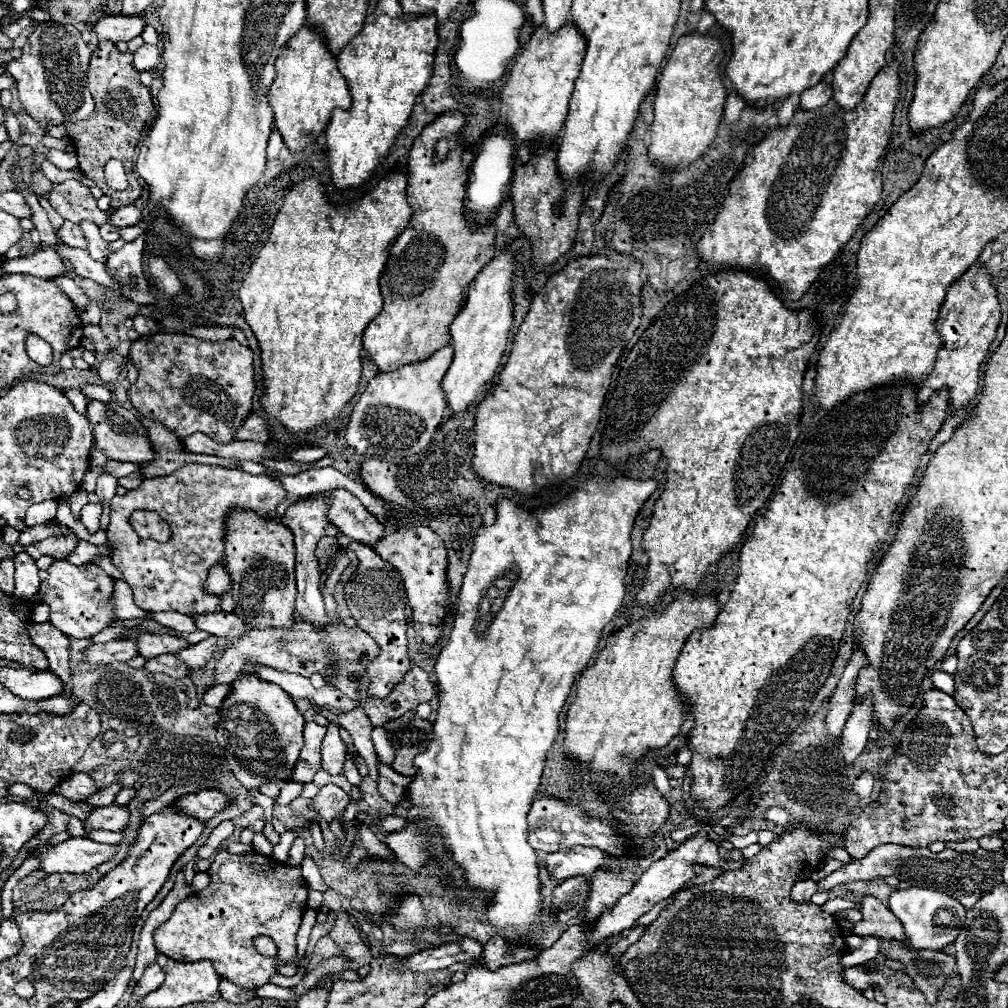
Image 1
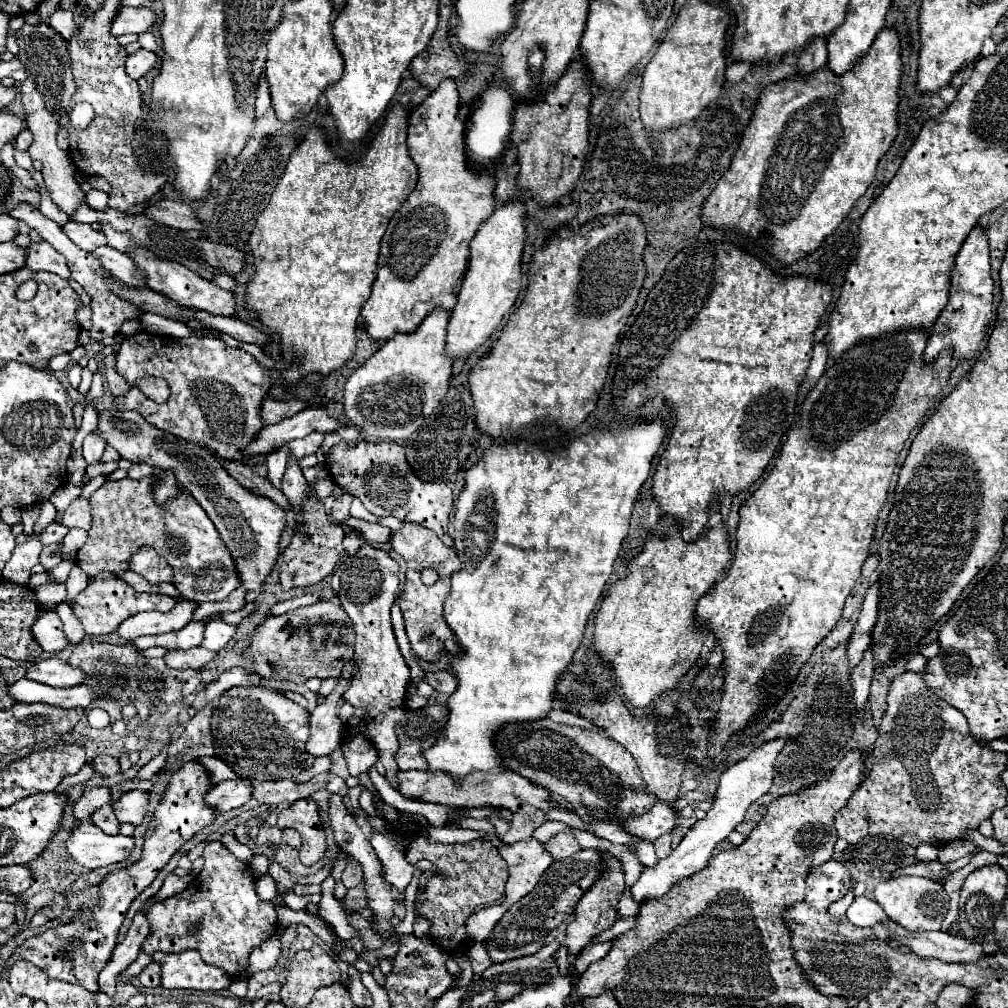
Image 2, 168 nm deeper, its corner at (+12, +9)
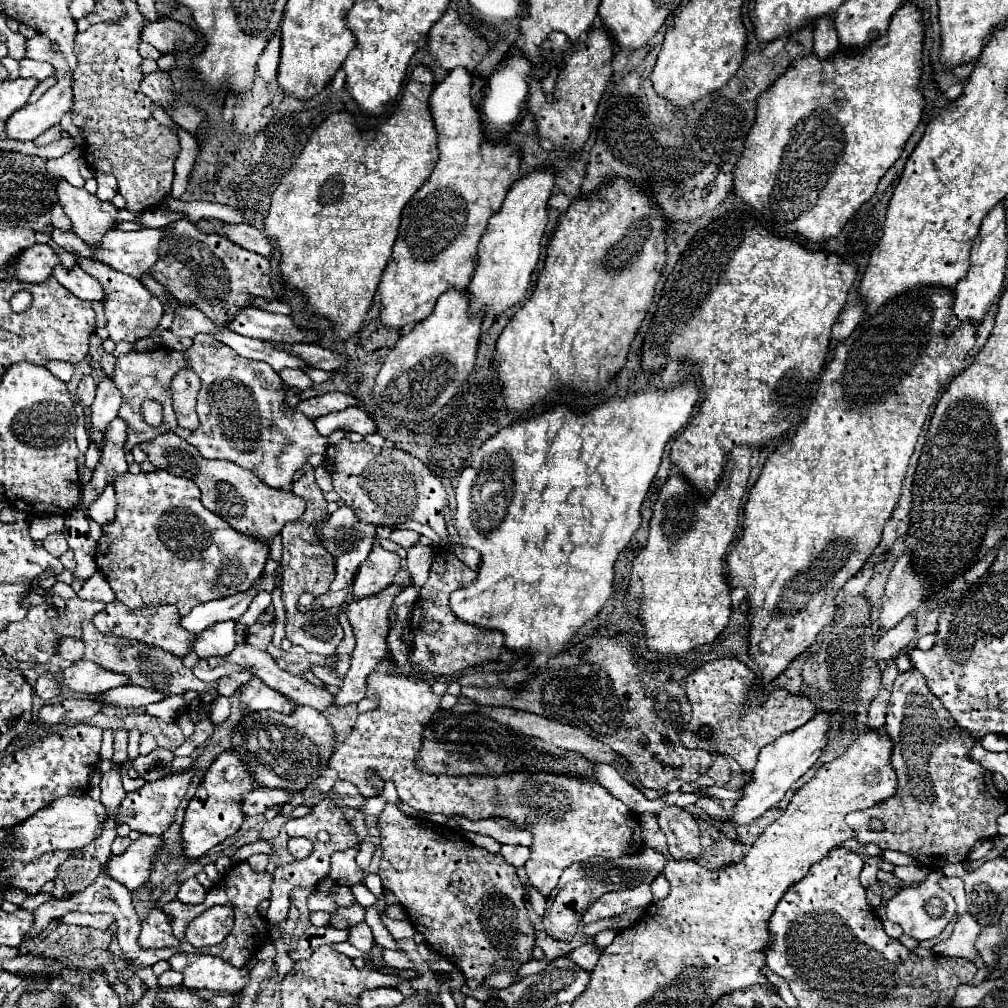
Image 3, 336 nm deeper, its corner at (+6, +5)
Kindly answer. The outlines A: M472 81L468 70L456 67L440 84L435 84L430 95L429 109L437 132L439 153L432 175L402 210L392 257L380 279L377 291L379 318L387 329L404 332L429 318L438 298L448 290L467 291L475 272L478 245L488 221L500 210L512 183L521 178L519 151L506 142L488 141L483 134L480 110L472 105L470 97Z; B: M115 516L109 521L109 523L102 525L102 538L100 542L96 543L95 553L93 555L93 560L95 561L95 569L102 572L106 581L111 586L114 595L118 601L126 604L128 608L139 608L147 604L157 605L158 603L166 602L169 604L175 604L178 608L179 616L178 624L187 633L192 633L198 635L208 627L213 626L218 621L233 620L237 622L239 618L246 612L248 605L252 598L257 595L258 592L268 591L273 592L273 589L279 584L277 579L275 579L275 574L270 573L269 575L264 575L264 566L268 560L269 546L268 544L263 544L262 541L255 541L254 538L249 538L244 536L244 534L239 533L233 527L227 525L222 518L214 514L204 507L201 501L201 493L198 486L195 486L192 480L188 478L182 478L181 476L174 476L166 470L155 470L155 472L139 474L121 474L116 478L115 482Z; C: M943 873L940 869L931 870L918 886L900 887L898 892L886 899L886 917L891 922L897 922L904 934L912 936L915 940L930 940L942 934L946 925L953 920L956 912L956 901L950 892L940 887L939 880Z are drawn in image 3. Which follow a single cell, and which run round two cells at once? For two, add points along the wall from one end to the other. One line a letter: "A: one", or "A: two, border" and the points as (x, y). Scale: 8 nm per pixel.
A: one
B: two, border (263, 574), (245, 592), (203, 601), (180, 617)
C: one

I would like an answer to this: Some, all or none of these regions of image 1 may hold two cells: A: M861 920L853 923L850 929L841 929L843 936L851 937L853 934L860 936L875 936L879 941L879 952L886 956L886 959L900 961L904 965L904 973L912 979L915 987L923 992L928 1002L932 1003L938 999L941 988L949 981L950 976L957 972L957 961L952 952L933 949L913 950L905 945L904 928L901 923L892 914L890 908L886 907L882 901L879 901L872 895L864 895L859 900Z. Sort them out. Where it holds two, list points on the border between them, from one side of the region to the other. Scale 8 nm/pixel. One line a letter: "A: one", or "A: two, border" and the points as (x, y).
A: two, border (876, 937), (893, 938), (904, 944)

